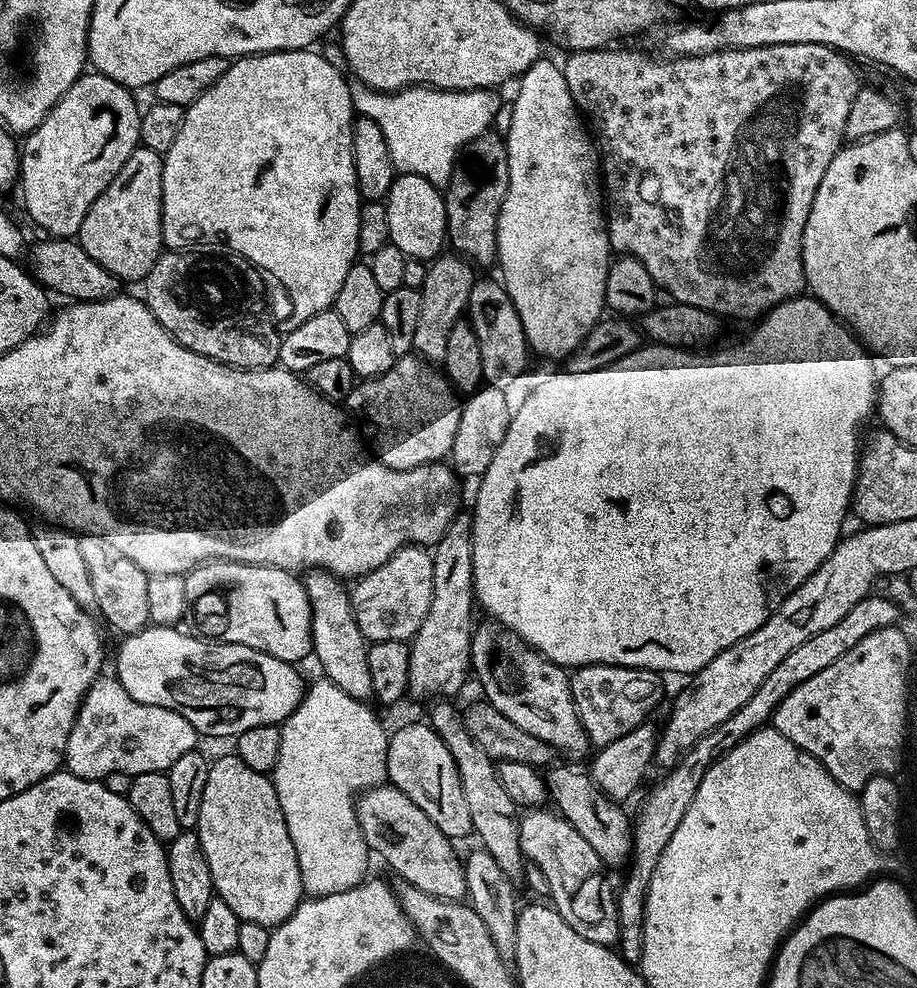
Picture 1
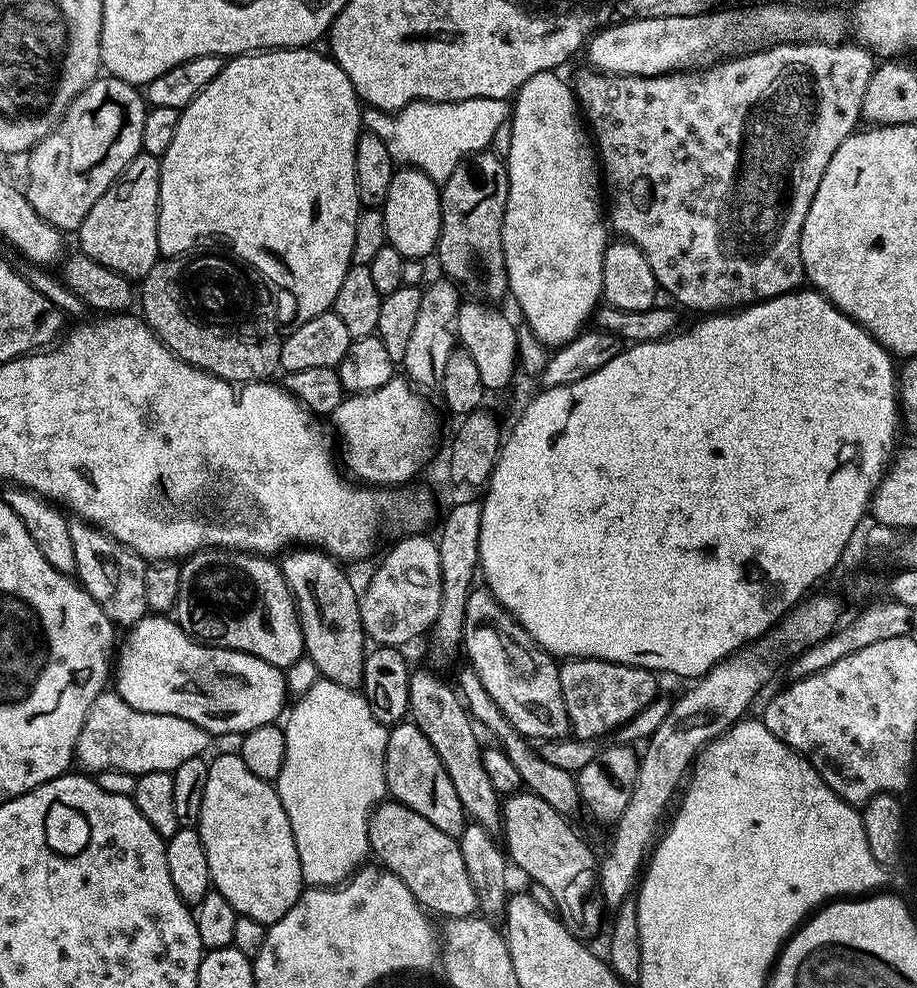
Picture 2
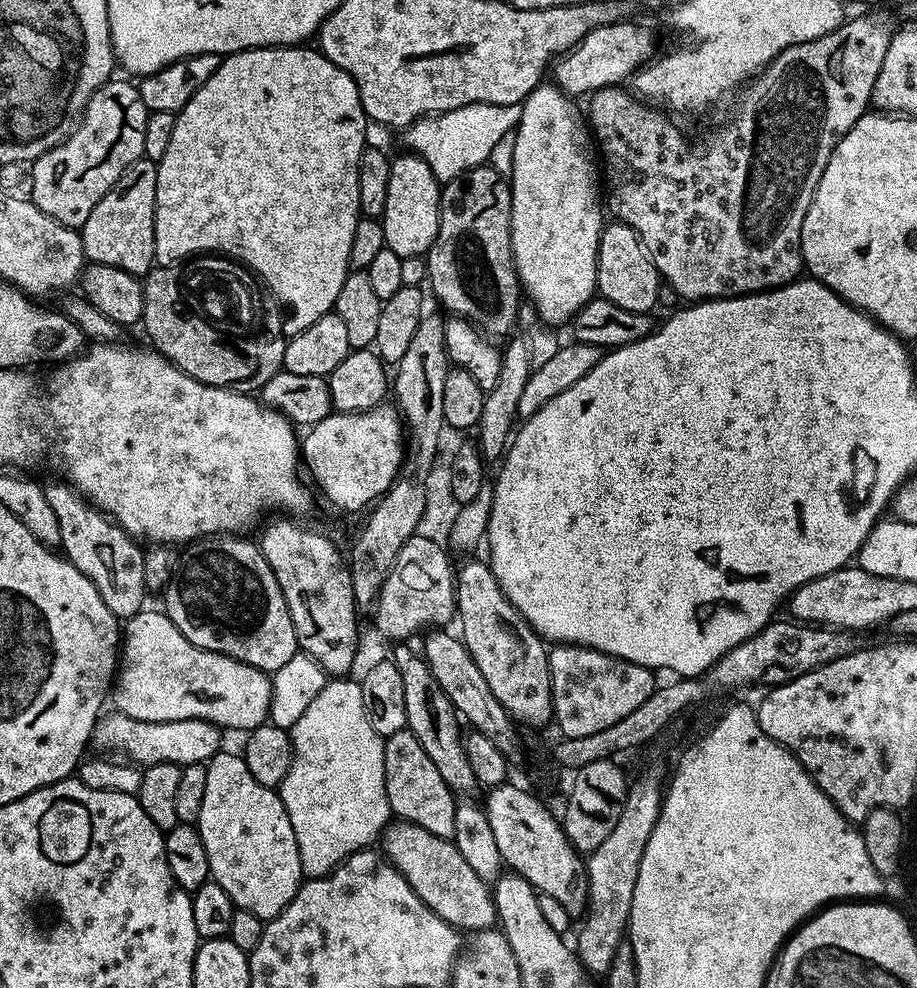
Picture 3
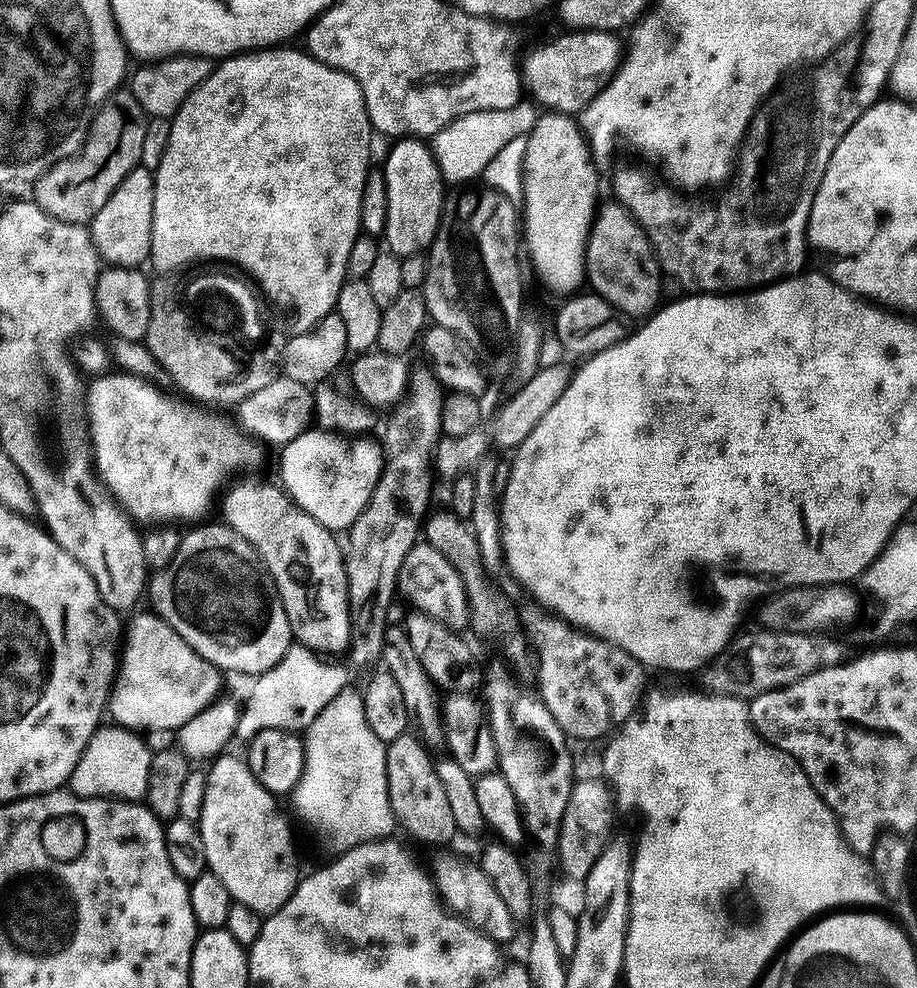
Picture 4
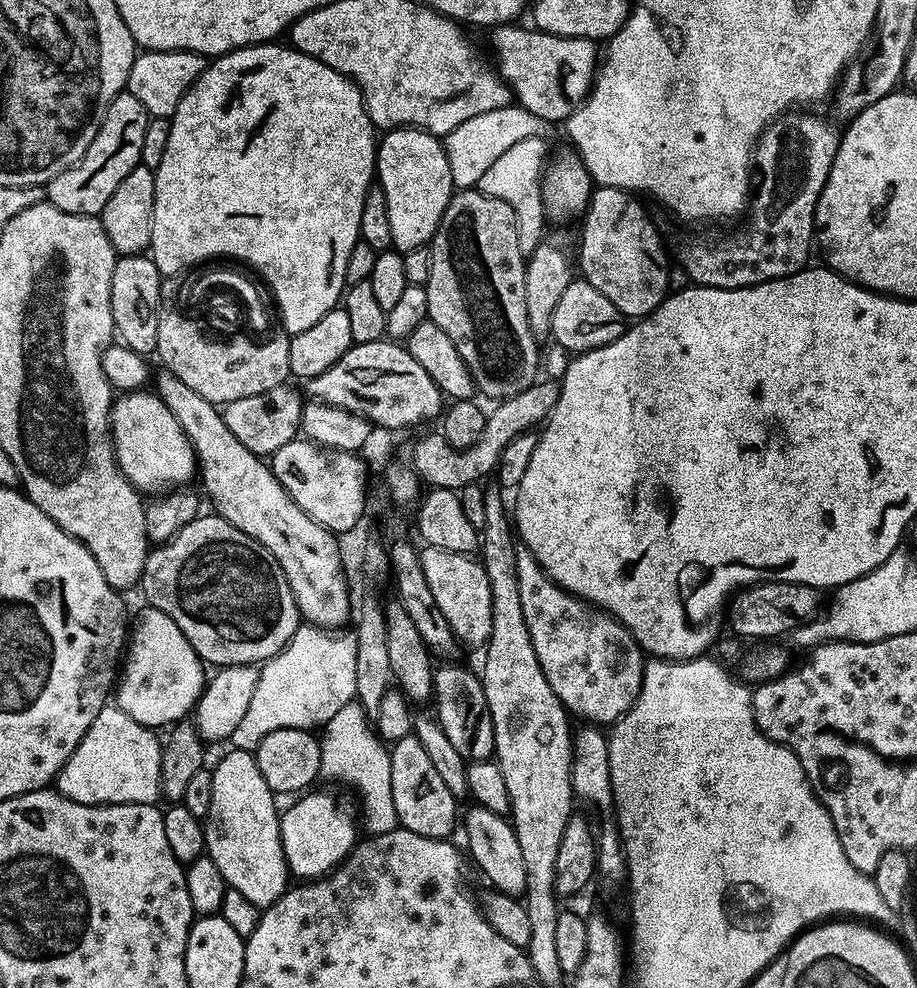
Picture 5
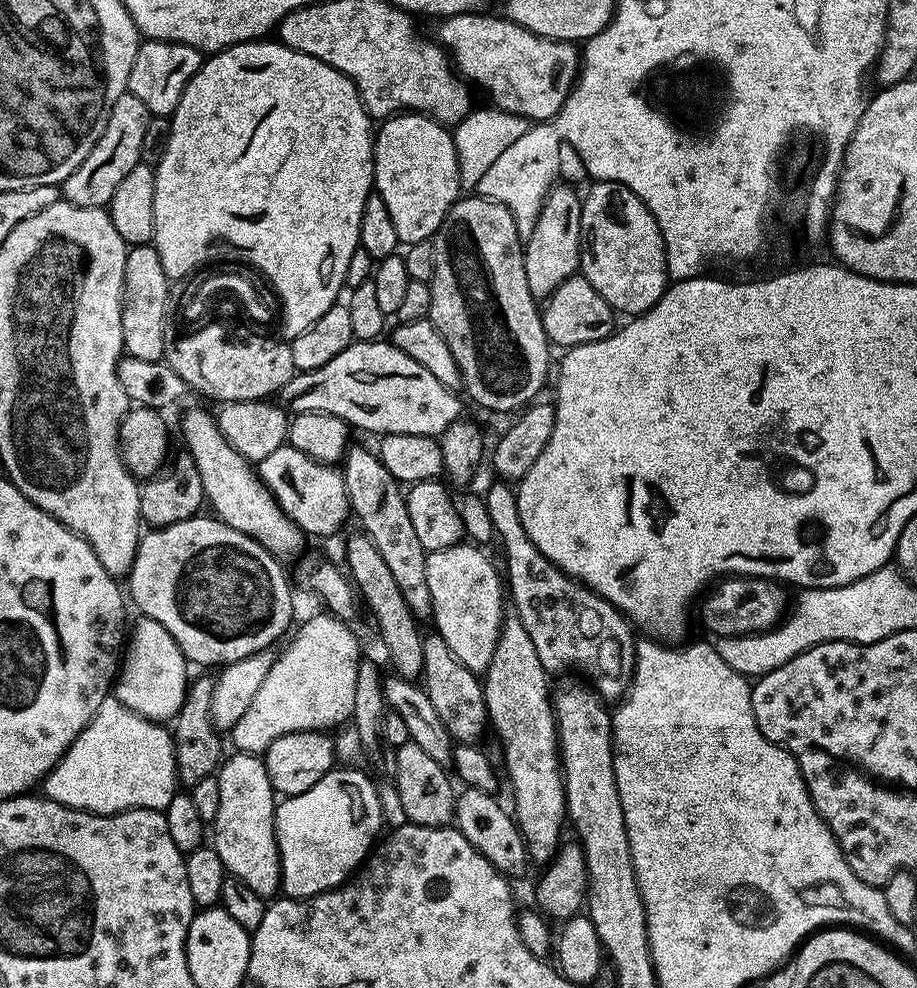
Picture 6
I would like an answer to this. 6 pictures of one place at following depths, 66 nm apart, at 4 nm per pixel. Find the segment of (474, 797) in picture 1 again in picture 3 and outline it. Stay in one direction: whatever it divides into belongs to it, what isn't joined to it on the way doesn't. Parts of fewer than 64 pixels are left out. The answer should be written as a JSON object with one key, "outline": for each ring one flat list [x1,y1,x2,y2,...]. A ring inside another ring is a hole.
{"outline":[[404,642,397,643,394,653,398,674,402,674,402,690,406,690,407,731,412,732,418,742,422,742,422,750,430,754,430,762,438,766,438,774,442,774,442,778,453,790,460,794,472,794,472,791,477,791,478,785,474,769,470,766,470,758,466,758,464,736,460,732,461,717,450,698,446,698,446,690,438,686,438,678,434,678,423,655,408,646]]}

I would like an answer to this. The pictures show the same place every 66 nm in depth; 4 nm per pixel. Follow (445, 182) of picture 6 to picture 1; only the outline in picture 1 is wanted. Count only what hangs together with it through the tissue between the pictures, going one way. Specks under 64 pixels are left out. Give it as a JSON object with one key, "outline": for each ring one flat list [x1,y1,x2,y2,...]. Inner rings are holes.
{"outline":[[405,172,397,175,396,181,390,186,386,197,386,205,389,218,389,241,394,246,398,246,398,250,402,250,404,256,423,262,431,262,445,251,448,215,446,214,441,189,435,188,430,182,426,182,426,178]]}

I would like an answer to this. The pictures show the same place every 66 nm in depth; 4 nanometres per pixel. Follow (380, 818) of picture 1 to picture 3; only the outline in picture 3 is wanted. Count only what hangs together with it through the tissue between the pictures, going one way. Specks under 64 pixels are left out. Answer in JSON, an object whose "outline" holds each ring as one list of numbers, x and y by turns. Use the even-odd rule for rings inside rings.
{"outline":[[396,820,384,829,380,843,389,861,439,917,458,930,484,931,497,923,496,904,487,881,476,874,449,837,434,835,416,823]]}

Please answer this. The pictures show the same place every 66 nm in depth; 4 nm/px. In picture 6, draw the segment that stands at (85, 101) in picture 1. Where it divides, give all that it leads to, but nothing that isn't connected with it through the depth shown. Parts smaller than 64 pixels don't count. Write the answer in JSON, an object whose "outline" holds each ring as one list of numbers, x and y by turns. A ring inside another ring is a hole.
{"outline":[[126,90,122,93,108,111,108,120,98,142,92,147,90,154,86,154,82,163,64,180,63,199,87,208,104,208,117,189,118,182,134,165,141,163,142,138,146,134,149,119,150,113,146,106,142,106,142,102,138,102,132,92]]}

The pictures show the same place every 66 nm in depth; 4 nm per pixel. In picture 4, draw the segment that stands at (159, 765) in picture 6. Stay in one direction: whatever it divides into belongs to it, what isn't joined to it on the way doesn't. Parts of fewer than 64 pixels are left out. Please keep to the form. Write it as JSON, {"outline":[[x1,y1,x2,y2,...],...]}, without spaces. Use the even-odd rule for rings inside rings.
{"outline":[[101,726,90,738,78,766,74,766,70,781,71,791,78,796,102,796,114,800,144,800,150,778,153,749,144,745,145,737,121,726]]}

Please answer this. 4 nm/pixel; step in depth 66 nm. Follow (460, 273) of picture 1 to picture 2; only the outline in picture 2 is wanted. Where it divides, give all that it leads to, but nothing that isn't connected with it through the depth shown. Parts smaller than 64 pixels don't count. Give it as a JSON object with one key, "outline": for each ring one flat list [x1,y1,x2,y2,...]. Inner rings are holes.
{"outline":[[439,279,422,291,422,306,418,306,418,319,414,321,406,358,402,362,403,375,420,390,435,389,439,385,442,370,446,370,446,362,458,344,456,315,462,303,462,292,451,280]]}

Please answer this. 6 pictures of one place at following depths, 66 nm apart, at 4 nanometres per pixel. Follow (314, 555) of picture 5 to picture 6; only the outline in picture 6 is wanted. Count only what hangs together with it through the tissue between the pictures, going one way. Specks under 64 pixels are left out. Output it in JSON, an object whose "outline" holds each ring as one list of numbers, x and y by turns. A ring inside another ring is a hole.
{"outline":[[190,408,185,412,180,422,180,430,186,444,185,451,196,465,198,476,202,479,205,501,210,508,212,506,213,510,211,509,211,511,215,514,215,517,232,529,245,533,253,540,258,541,261,546,279,559,286,560,286,558,296,555,304,546,304,540,306,541,305,533,285,514,271,492,261,483,245,457,229,446,225,436,216,425,215,417,202,408]]}

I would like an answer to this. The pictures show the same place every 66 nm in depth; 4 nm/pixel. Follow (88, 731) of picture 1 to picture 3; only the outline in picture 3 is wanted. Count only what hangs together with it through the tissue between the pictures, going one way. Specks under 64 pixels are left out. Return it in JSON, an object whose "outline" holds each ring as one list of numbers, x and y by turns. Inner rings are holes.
{"outline":[[105,711,97,720,92,730,91,743,97,744,104,754,125,752,129,756,125,756,129,761,140,766,160,764,163,760,169,760,170,763,181,766,199,764,215,756,221,747,219,731,212,730,209,736,204,736,210,731,210,725,206,720,167,720,163,724,162,722,142,722,130,718,125,712,111,711]]}

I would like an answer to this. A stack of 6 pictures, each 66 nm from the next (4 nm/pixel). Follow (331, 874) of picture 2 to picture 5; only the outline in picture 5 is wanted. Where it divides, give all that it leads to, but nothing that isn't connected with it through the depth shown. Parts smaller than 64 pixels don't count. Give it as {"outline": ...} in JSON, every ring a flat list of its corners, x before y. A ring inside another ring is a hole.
{"outline":[[359,702,342,706,323,725,320,742,320,772,332,780,353,784,364,799,364,824,372,834,389,832,398,827,394,810,394,794,390,790,389,749,370,725,369,715]]}

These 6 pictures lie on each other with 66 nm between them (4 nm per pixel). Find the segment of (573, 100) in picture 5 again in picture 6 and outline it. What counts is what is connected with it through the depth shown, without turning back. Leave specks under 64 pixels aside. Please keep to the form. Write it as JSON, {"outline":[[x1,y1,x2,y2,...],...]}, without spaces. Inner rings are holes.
{"outline":[[473,10,439,21,435,39,448,53,457,73,477,89,480,87,503,112,513,112,529,122,551,121,578,75,577,45,536,36,500,14,480,15,484,14]]}

